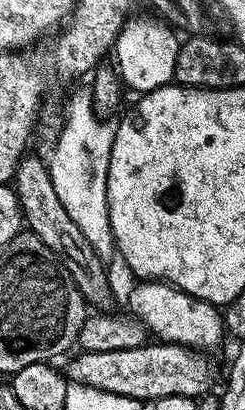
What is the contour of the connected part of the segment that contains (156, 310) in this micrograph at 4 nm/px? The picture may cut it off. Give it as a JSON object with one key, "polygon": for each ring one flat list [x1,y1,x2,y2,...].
{"polygon":[[138,281,126,295,129,314,136,316,155,340,210,349,224,336,224,315,215,304,198,299,165,281]]}

